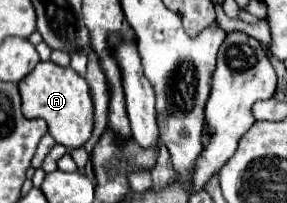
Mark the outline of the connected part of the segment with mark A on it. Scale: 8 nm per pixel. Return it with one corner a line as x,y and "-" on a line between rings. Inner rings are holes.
39,62
23,82
19,82
23,98
23,114
27,118
43,118
49,126
49,134
57,144
67,148
83,146
93,130
93,98
83,76
79,76
71,66
63,68
49,62

